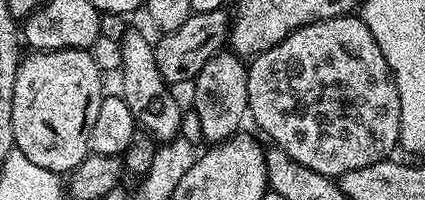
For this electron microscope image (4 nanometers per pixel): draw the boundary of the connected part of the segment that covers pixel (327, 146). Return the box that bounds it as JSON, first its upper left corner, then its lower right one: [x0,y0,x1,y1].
[248,16,402,180]

